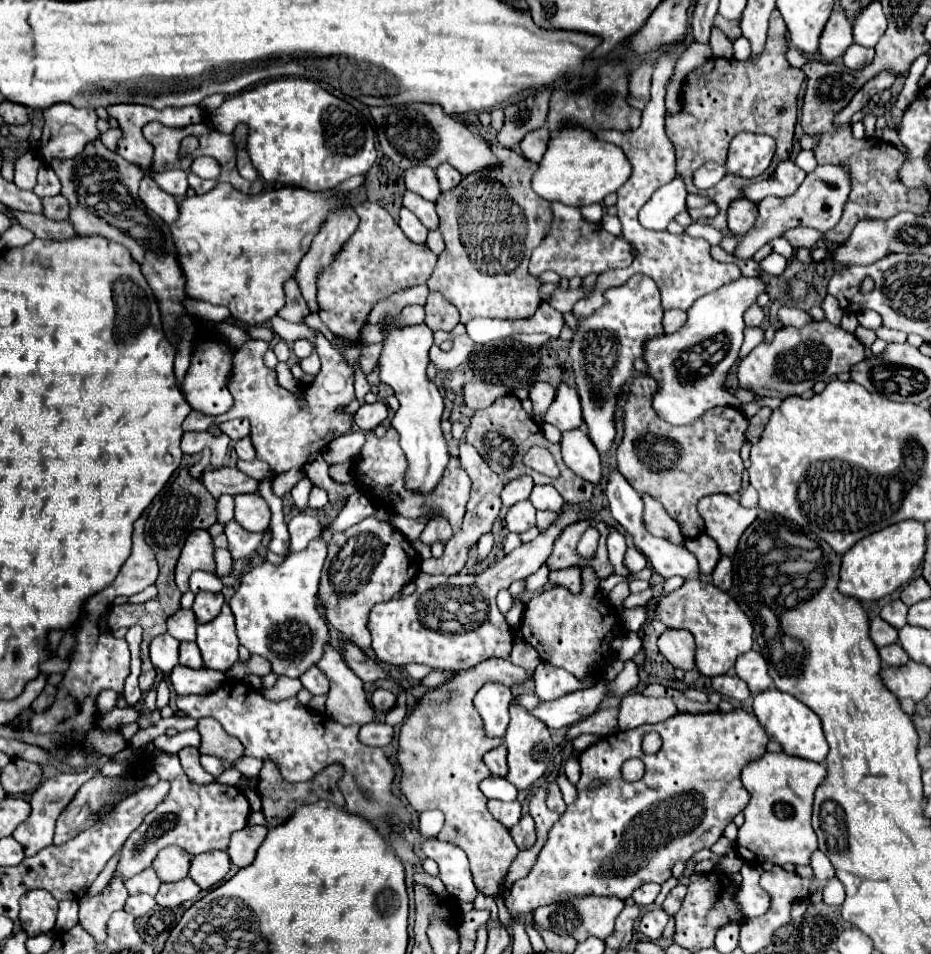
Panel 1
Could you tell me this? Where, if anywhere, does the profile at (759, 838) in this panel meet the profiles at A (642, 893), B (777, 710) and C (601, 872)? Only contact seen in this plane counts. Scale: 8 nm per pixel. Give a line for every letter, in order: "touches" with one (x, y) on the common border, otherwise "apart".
A: apart
B: touches (802, 757)
C: touches (742, 783)

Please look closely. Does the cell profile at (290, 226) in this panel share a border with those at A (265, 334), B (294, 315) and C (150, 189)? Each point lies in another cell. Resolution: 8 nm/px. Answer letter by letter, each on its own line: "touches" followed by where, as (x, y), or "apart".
A: touches (258, 325)
B: touches (284, 293)
C: touches (178, 213)

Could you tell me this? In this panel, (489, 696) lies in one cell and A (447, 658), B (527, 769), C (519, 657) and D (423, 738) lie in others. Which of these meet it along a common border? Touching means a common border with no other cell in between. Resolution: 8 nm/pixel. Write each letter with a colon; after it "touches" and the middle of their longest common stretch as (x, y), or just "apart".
A: apart
B: touches (509, 717)
C: apart
D: touches (478, 711)

